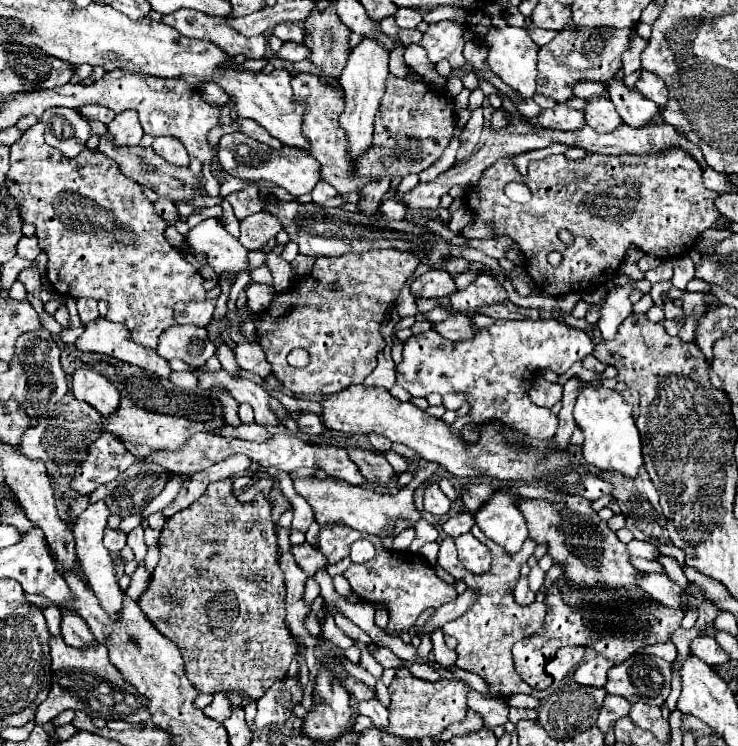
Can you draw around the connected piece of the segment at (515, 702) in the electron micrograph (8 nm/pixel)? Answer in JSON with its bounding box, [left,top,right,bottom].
[507,694,539,709]

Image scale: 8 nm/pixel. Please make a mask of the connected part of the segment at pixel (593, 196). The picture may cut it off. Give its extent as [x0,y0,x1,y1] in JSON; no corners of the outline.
[465,148,721,296]

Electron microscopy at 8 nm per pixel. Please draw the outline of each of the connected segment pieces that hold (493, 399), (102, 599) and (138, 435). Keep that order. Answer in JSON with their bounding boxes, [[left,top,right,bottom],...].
[[395,320,593,444],[73,502,123,620],[105,398,223,458]]

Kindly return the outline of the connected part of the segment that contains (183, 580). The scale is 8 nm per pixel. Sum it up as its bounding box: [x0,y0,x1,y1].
[139,478,299,700]

